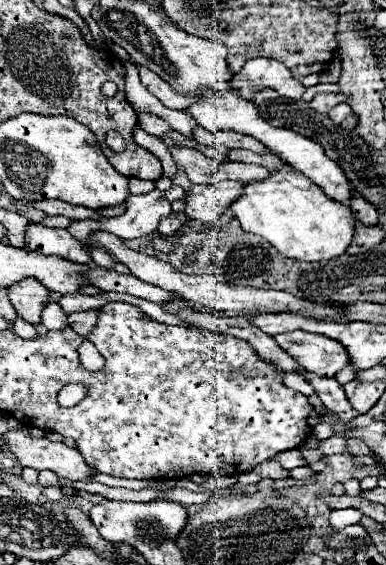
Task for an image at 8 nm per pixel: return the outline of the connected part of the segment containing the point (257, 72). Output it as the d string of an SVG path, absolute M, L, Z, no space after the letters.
M253 58L245 62L241 72L231 79L231 84L237 88L242 98L249 101L262 87L273 88L291 100L301 100L305 92L303 84L291 76L291 70L271 58Z

